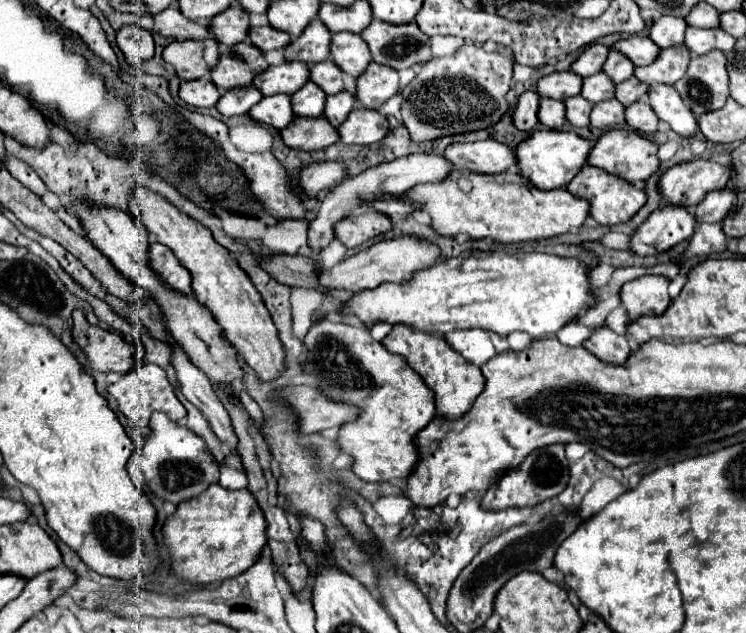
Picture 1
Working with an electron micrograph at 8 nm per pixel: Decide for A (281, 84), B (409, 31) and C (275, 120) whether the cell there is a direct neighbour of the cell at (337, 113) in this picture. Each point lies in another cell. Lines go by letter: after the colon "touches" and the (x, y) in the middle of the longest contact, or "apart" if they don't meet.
A: apart
B: apart
C: apart

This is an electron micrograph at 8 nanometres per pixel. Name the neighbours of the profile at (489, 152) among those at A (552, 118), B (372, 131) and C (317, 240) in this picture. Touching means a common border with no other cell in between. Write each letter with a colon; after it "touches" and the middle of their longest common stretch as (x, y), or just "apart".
A: apart
B: apart
C: touches (448, 161)

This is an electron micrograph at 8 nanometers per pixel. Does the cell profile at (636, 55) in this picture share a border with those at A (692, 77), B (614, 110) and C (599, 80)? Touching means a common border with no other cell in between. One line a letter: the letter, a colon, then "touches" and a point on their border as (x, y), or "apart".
A: apart
B: apart
C: apart

